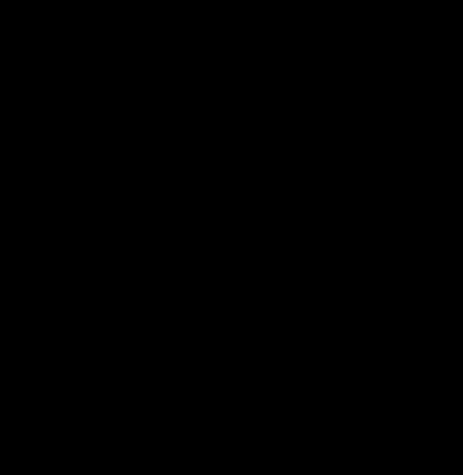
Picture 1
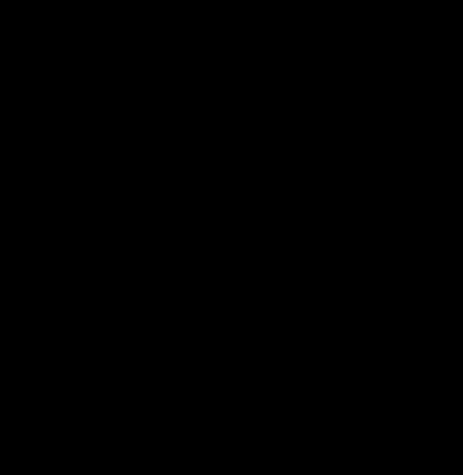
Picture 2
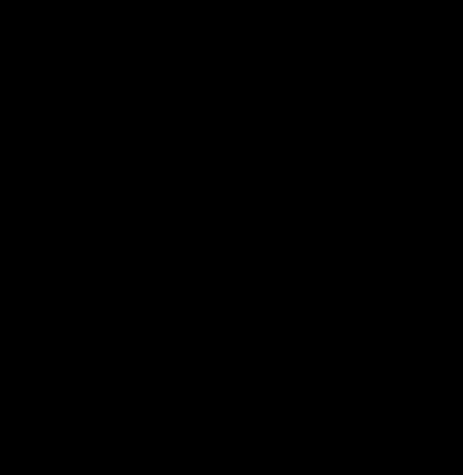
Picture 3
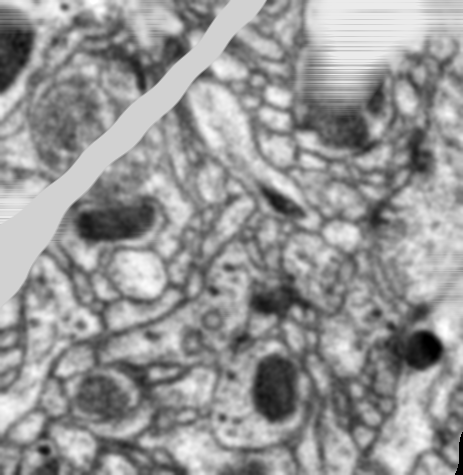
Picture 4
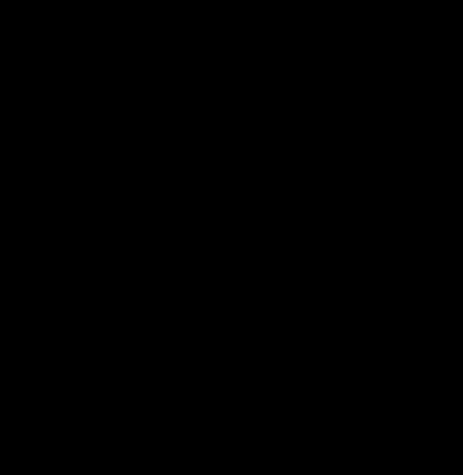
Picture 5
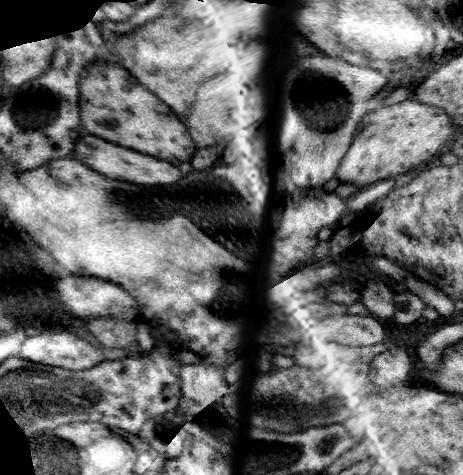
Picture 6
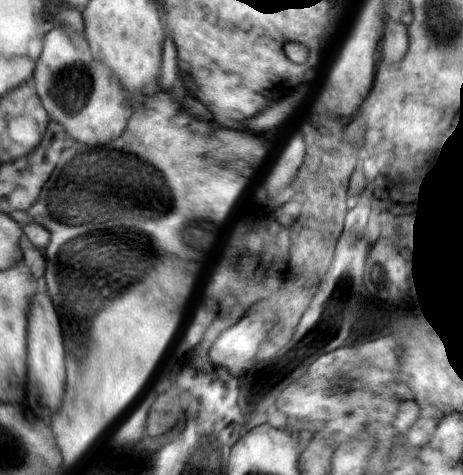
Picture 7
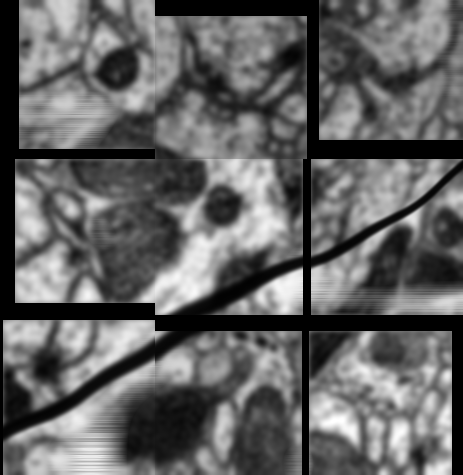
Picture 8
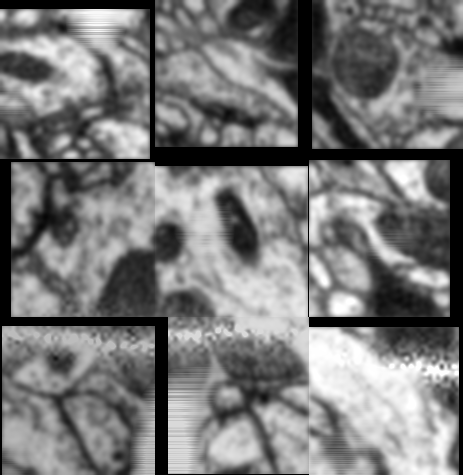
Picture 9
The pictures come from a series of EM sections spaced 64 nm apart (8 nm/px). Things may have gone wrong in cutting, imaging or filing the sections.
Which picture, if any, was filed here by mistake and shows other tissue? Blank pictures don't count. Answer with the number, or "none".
4

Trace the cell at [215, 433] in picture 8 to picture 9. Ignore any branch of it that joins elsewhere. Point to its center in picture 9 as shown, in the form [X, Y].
[436, 277]

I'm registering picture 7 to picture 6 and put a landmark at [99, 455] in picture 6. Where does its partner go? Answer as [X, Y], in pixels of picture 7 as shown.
[258, 455]

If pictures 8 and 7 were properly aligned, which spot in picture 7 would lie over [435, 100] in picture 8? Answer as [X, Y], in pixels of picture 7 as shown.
[358, 148]

